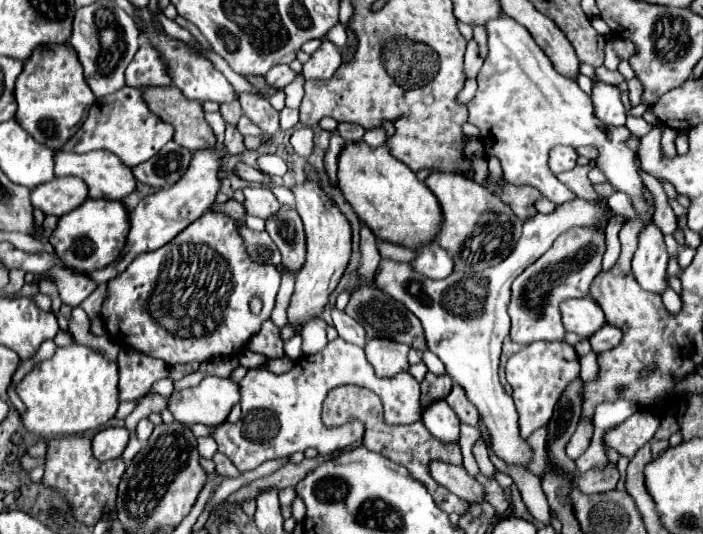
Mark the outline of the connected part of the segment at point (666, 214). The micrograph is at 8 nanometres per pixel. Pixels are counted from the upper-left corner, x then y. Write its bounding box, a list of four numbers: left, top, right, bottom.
[636,157,678,236]

